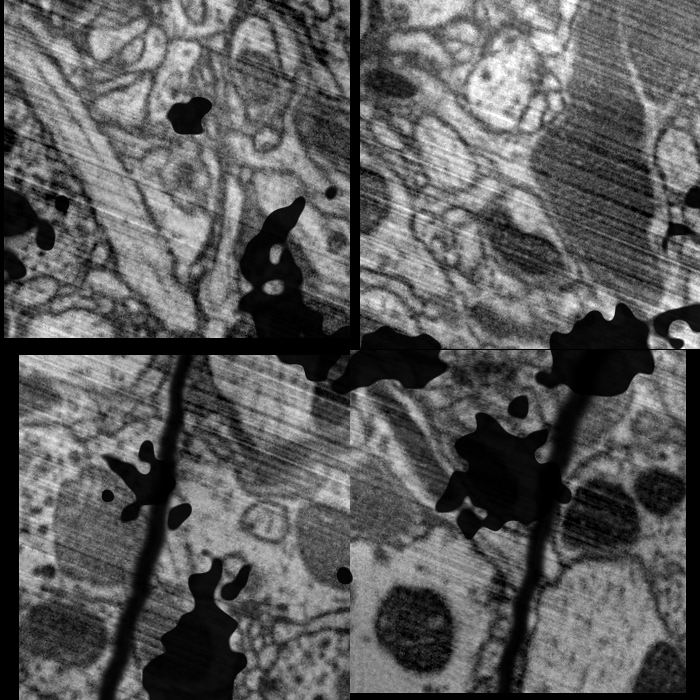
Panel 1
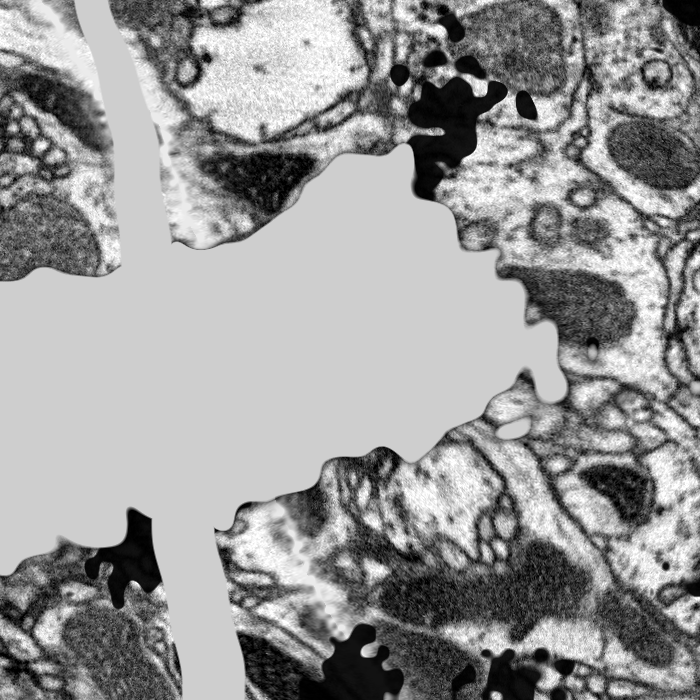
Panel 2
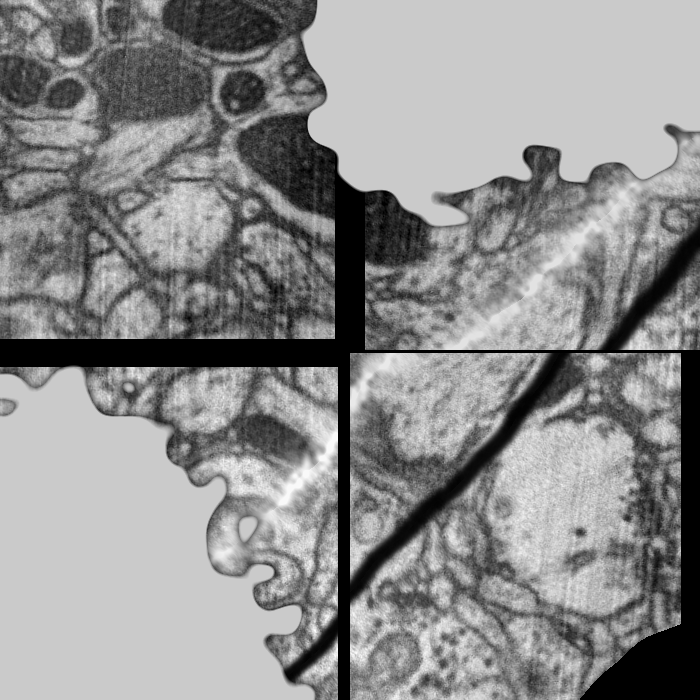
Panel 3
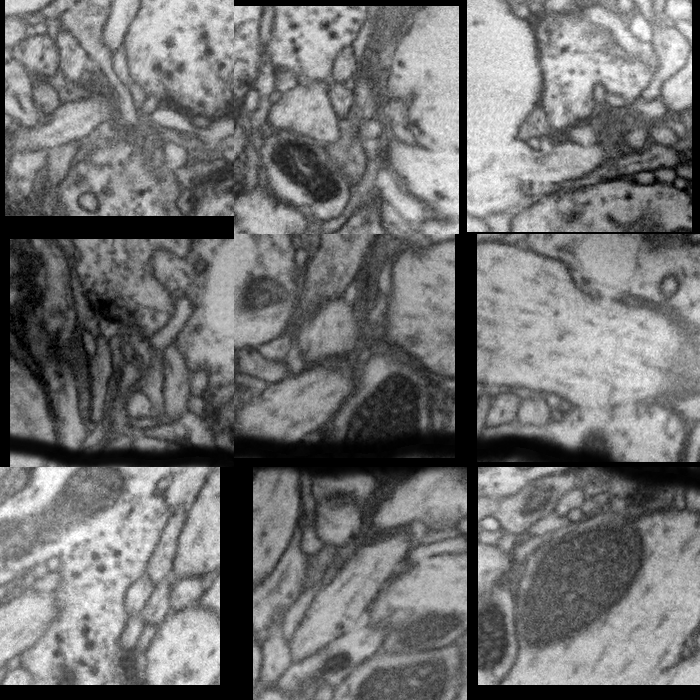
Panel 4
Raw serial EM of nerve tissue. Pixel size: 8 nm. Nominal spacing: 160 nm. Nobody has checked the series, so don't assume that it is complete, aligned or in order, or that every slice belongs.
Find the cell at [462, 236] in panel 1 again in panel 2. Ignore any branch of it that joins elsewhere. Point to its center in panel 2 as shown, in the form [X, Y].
[584, 438]

